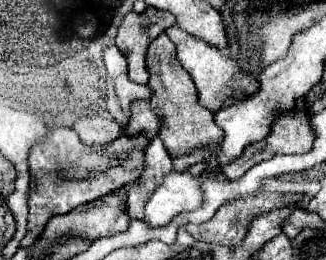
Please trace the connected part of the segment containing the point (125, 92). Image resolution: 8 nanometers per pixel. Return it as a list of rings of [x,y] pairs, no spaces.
[[[115,45],[105,49],[103,61],[107,67],[107,93],[105,93],[107,111],[121,127],[127,127],[129,105],[137,99],[149,99],[153,91],[147,85],[133,83],[127,77],[127,59]]]

